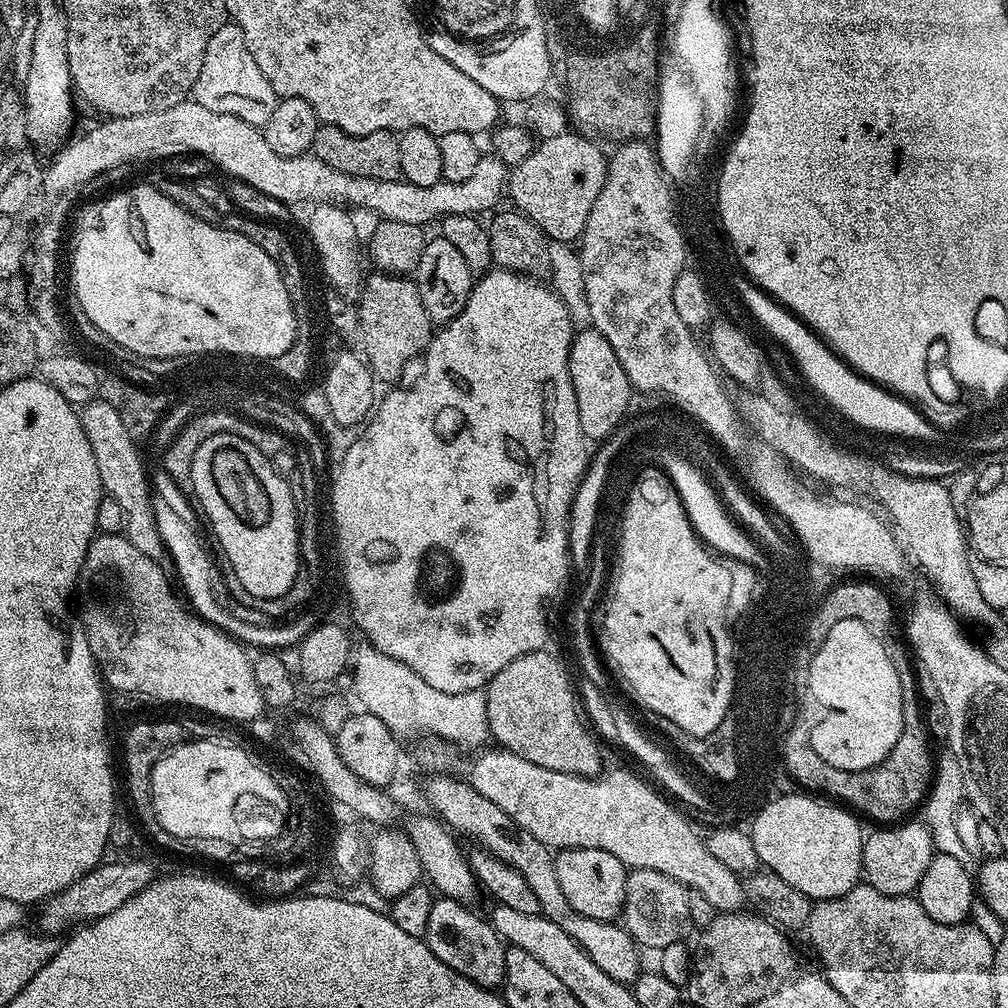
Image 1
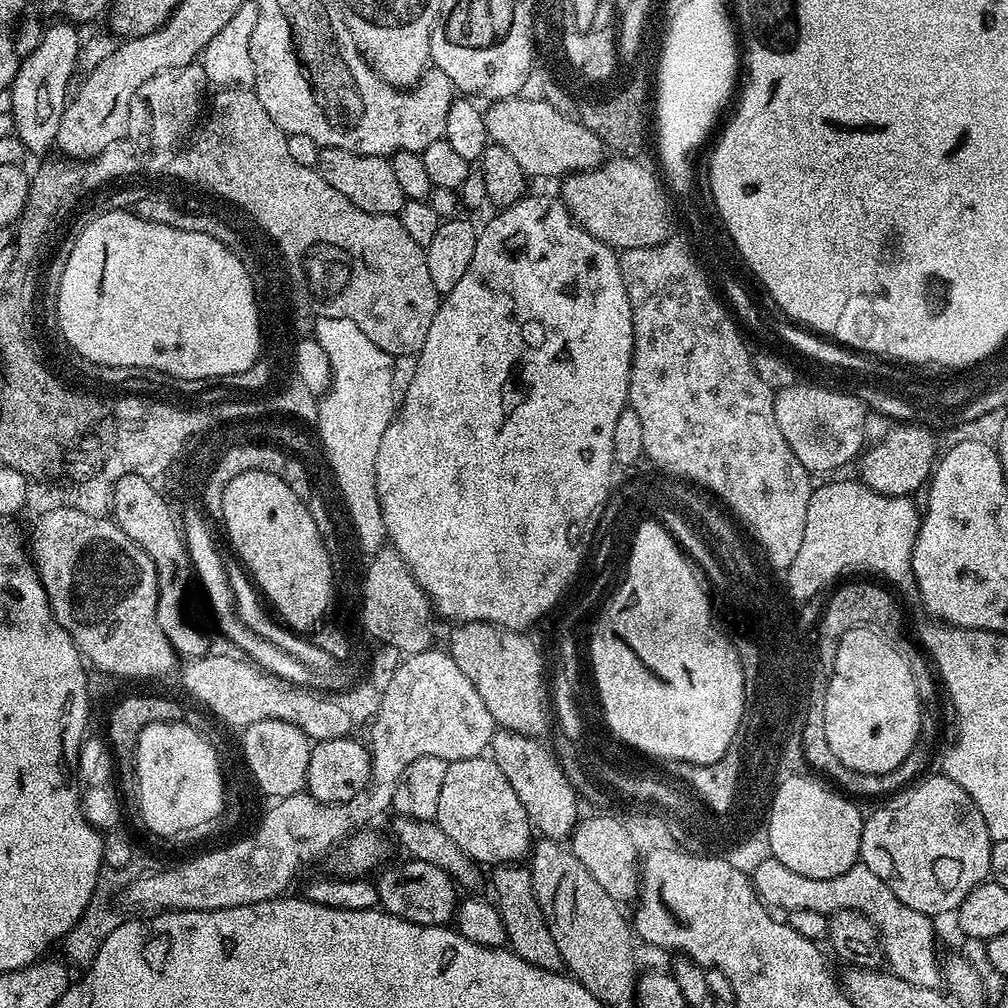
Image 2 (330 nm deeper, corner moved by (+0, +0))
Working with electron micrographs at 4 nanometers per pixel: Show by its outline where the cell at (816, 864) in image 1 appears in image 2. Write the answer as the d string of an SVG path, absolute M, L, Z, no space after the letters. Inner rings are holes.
M789 782L784 784L776 799L776 812L769 824L769 850L775 860L782 862L782 866L790 866L790 870L806 874L806 878L838 878L838 874L846 874L846 870L856 865L860 858L865 817L862 812L860 816L859 810L852 805L855 803L847 795L833 790L824 782Z

